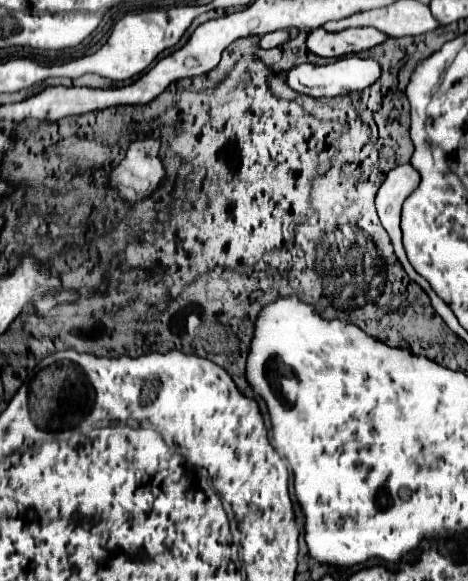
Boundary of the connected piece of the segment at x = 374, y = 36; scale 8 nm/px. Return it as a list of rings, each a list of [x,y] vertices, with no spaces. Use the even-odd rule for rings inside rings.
[[[324,28],[314,30],[308,36],[308,50],[322,58],[340,58],[346,54],[358,54],[364,50],[370,50],[382,42],[386,42],[388,36],[376,28],[350,28],[336,34],[326,32]]]

